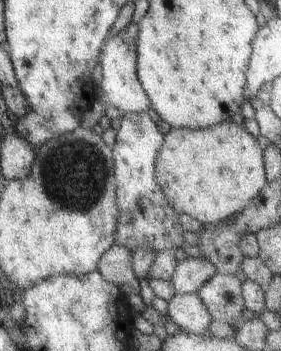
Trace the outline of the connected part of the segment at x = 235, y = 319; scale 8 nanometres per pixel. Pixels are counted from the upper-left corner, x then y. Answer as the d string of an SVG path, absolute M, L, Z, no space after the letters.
M216 273L196 293L211 321L225 323L232 330L242 323L245 304L240 292L240 282L234 275Z

